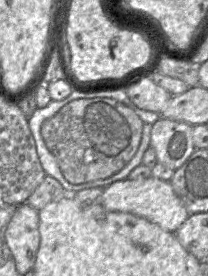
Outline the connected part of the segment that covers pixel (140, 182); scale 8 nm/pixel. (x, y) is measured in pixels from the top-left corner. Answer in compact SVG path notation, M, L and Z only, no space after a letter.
M149 177L146 179L124 179L104 188L102 206L108 211L126 212L147 219L163 230L174 233L189 217L180 198L175 194L170 181Z

